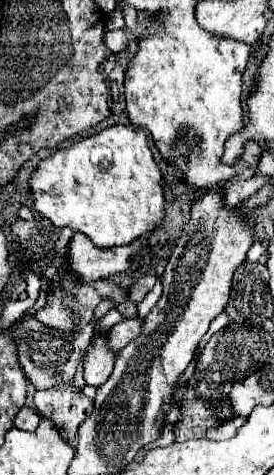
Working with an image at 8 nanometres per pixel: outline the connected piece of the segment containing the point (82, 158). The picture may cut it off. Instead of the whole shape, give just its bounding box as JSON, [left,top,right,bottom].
[28,125,164,247]

